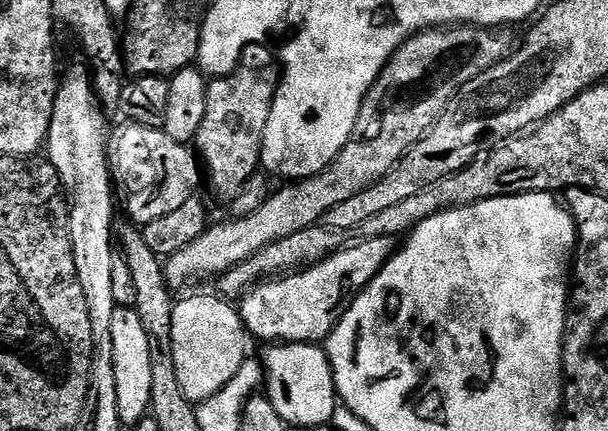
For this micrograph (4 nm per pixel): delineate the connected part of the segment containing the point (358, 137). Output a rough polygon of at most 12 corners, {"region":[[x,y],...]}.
{"region":[[498,29],[420,31],[330,166],[165,260],[213,280],[319,226],[388,174],[460,89],[510,54]]}

